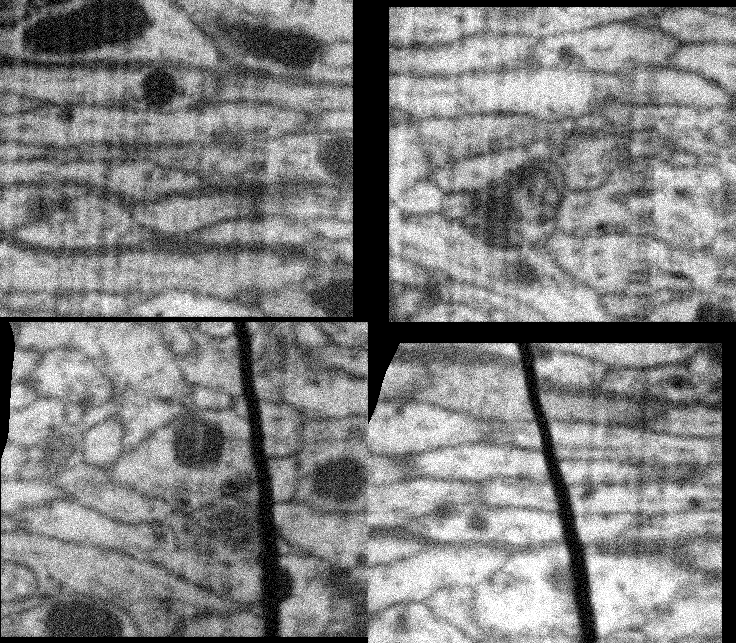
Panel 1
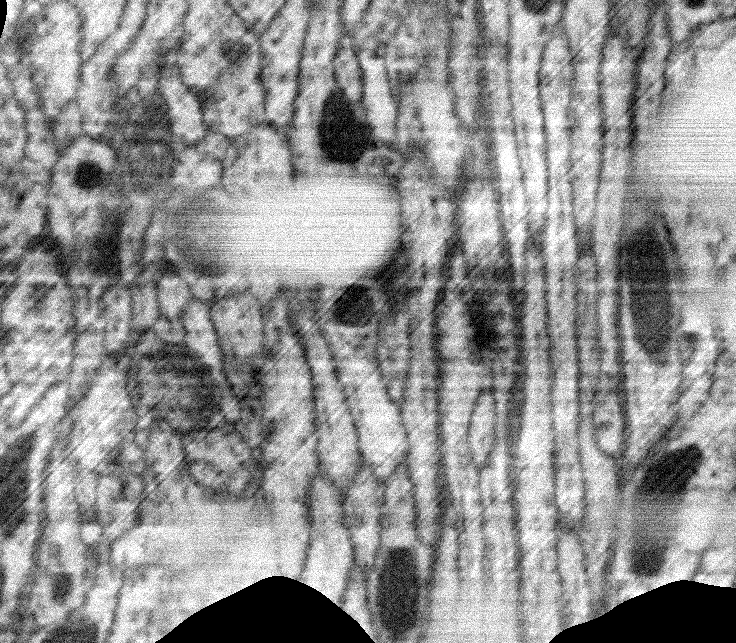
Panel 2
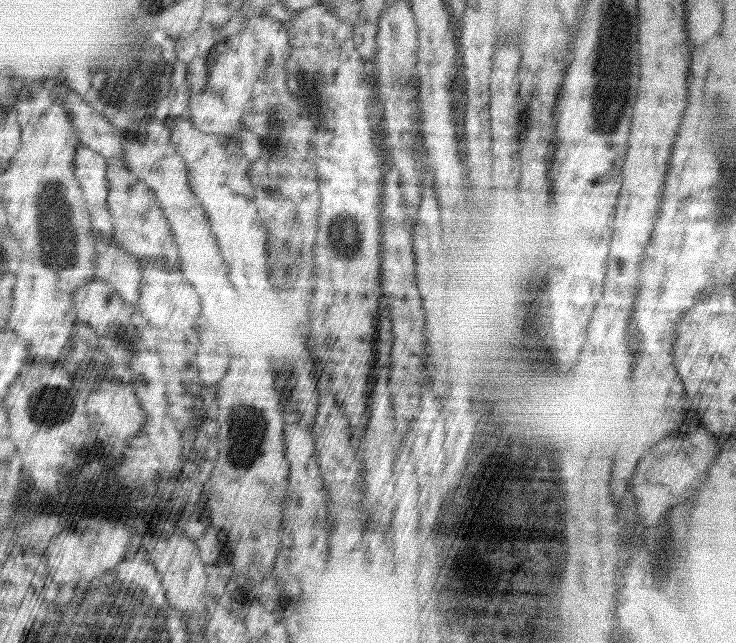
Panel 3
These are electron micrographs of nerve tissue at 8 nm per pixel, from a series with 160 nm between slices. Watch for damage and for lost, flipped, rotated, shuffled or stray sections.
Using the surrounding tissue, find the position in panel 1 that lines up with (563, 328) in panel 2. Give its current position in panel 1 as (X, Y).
(62, 128)

